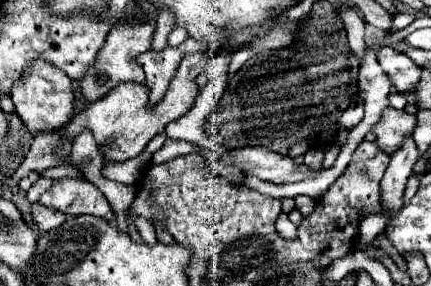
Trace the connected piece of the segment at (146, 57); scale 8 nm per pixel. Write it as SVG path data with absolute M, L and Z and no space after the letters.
M186 39L182 43L182 47L166 47L162 51L146 51L138 55L138 65L144 69L146 73L146 85L150 89L150 99L154 103L158 103L162 99L162 95L168 89L168 83L172 79L172 75L176 73L176 67L180 63L180 59L184 57L184 53L188 51L202 51L204 43L196 41L196 39Z

